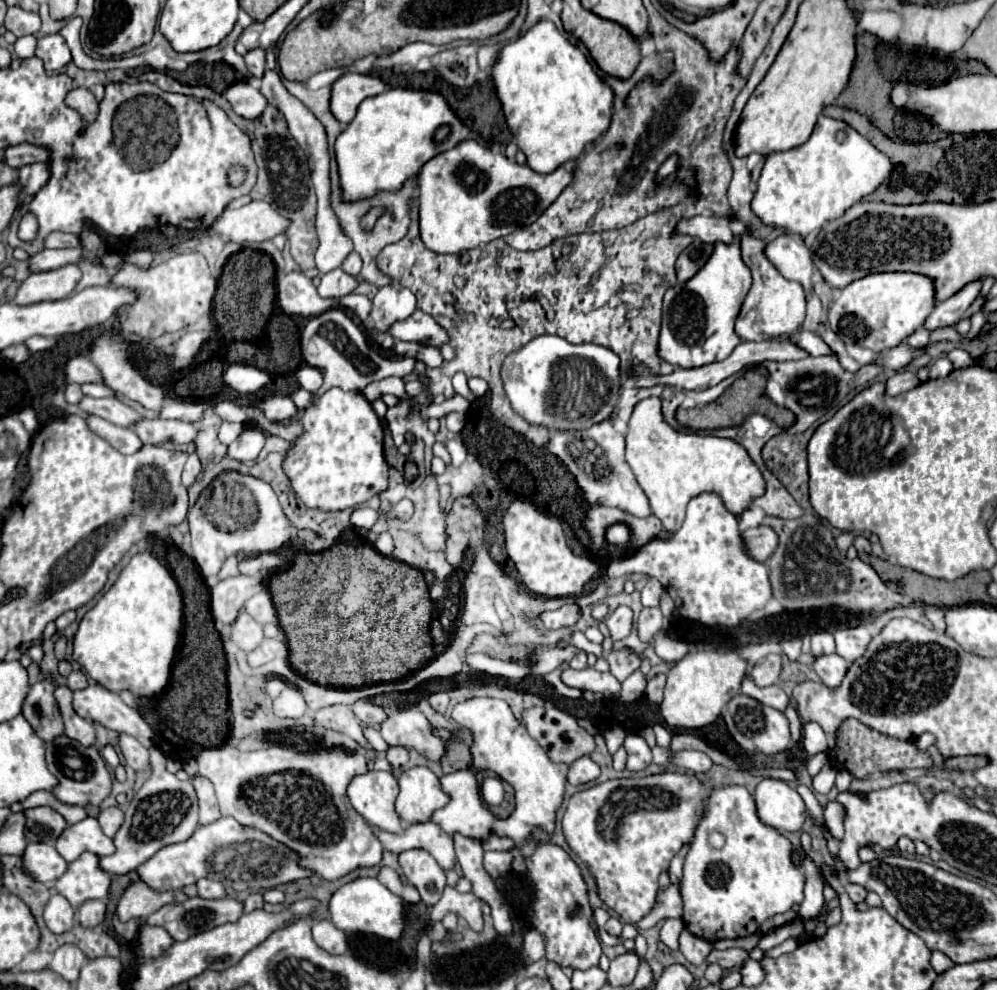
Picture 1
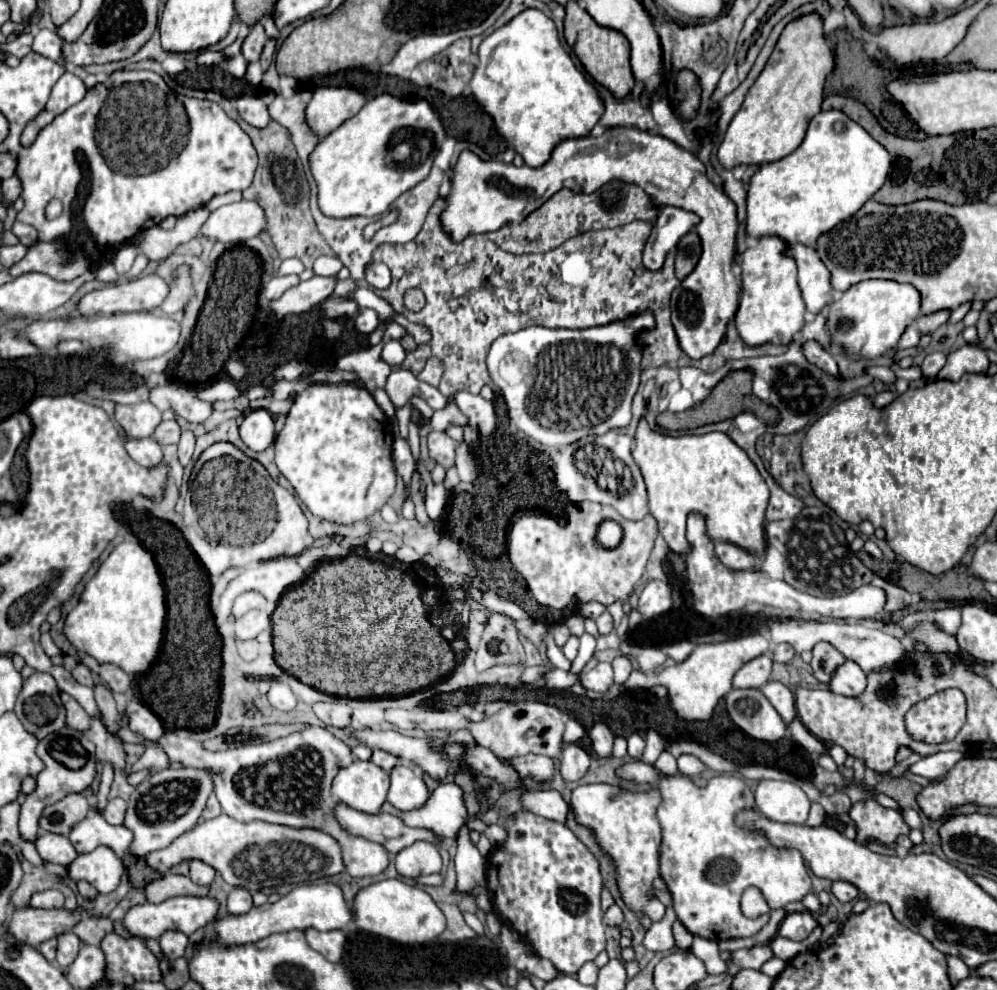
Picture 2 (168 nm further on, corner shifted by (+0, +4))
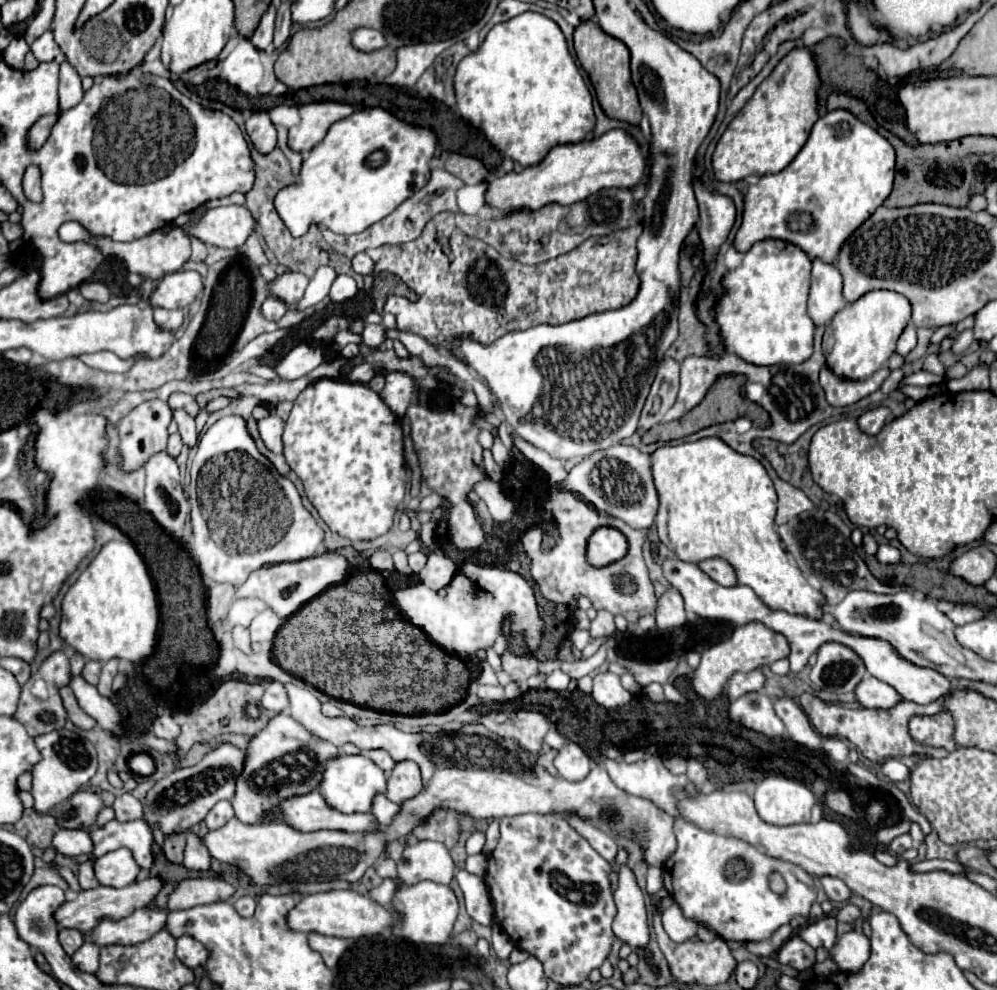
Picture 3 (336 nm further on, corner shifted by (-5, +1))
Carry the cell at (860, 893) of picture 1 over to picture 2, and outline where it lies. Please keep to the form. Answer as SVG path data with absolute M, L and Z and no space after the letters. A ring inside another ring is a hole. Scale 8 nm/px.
M834 881L832 883L832 895L840 903L846 903L846 901L854 901L858 897L858 889L852 883L846 883L846 881Z

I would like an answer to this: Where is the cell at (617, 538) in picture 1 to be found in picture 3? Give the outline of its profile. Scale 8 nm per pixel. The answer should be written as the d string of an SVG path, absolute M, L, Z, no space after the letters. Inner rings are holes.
M603 526L603 528L597 528L589 538L587 560L593 566L605 566L621 560L625 552L627 552L625 536L617 528Z

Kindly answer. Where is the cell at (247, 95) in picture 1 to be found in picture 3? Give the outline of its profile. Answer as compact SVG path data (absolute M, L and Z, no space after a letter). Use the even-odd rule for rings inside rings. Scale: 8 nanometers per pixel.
M253 112L247 122L247 134L259 152L271 152L277 142L277 130L267 112Z

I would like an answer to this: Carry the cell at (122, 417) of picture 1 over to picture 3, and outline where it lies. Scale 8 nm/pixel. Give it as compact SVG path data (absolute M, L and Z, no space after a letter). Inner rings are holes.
M149 400L139 404L137 408L133 408L119 424L119 436L121 436L121 446L119 446L119 454L123 458L123 470L131 472L139 466L145 464L145 460L149 456L153 456L153 452L161 452L167 446L167 426L171 422L173 414L169 410L169 406L161 400Z

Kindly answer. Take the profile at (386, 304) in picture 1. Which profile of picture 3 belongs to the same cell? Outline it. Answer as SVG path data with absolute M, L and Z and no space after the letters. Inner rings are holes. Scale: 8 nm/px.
M357 254L351 262L353 262L353 270L361 276L369 276L375 270L375 262L367 254Z

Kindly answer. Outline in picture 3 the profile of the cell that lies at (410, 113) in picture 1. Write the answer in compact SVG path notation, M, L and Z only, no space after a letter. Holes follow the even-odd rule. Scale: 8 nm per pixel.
M359 108L355 110L347 120L341 120L337 124L333 124L327 132L327 136L311 150L307 162L303 160L303 166L301 166L301 174L299 174L299 184L295 186L287 186L283 188L277 196L275 196L275 208L281 216L281 220L285 222L285 226L291 230L293 236L301 236L307 232L307 224L321 224L337 234L357 234L357 232L363 232L365 228L369 228L371 224L379 222L381 218L389 216L401 202L405 202L407 198L411 198L415 192L419 192L431 178L431 168L429 168L429 162L431 158L435 156L435 150L437 150L437 134L429 128L429 126L415 126L415 124L409 124L405 120L399 120L397 116L393 116L391 112L387 112L385 108Z

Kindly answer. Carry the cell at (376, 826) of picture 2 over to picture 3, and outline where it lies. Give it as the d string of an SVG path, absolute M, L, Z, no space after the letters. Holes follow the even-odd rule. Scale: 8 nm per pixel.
M313 790L303 796L291 796L283 800L283 822L297 830L343 830L343 832L377 832L381 826L371 814L343 814L331 808L325 798Z

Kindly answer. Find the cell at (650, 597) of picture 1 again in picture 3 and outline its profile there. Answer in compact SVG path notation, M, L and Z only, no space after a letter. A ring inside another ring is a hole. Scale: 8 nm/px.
M669 588L663 596L659 596L653 616L655 616L657 630L661 630L661 632L683 626L687 622L687 614L683 608L681 594L675 588Z

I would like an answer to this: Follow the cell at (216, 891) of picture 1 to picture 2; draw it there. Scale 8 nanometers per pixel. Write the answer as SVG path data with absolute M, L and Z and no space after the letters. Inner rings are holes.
M188 861L190 865L190 879L198 885L210 885L214 879L214 869L210 865L204 865L204 861Z

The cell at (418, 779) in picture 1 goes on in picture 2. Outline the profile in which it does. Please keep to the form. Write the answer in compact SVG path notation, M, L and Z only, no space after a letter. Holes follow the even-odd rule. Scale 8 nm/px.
M396 765L390 771L390 789L388 789L388 803L400 811L418 809L430 797L424 779L406 765Z

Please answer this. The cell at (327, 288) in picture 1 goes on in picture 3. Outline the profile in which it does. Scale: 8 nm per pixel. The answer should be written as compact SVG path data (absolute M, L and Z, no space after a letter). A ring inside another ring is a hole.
M269 296L269 298L265 300L265 304L263 304L263 316L265 316L267 320L277 322L277 320L283 318L283 314L285 314L289 308L291 308L291 306L289 306L287 302L283 302L281 298Z

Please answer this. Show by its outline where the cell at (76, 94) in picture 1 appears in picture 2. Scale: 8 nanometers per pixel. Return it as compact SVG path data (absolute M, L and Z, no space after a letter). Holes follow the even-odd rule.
M64 71L64 75L56 81L46 107L38 113L38 117L34 117L26 125L24 133L20 135L20 143L24 147L32 145L36 141L40 129L44 129L48 123L52 123L52 119L56 115L60 115L62 111L66 111L68 107L78 103L84 95L86 95L86 87L84 87L82 79L78 75L74 75L74 73L70 73L70 71Z

